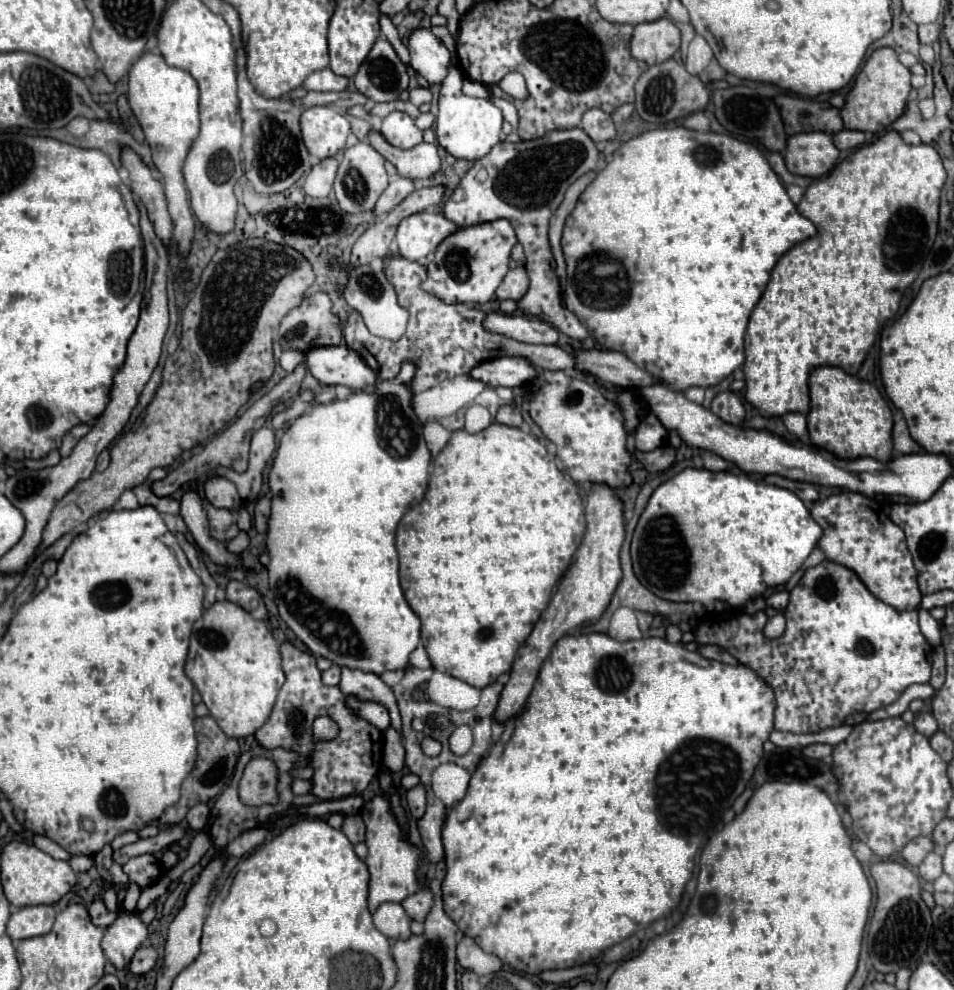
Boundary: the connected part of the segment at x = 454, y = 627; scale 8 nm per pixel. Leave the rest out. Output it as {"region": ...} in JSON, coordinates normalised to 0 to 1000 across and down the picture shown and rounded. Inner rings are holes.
{"region":[[[524,427],[497,439],[476,435],[459,468],[455,464],[444,504],[421,522],[415,536],[419,591],[442,627],[442,652],[453,674],[501,696],[535,678],[543,656],[574,613],[579,595],[597,571],[612,536],[612,508],[602,486],[587,478],[583,464],[562,441]]]}

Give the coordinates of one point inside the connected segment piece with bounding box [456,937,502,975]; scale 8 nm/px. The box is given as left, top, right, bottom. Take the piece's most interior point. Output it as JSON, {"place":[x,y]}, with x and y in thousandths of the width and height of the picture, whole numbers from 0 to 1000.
{"place":[493,966]}

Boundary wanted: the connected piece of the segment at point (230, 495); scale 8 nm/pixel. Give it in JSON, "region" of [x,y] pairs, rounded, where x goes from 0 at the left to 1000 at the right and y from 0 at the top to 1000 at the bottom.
{"region":[[[224,482],[220,486],[216,486],[214,490],[216,496],[216,504],[231,514],[239,514],[243,518],[249,518],[254,512],[254,504],[245,492],[245,488],[241,488],[239,484],[233,482]]]}

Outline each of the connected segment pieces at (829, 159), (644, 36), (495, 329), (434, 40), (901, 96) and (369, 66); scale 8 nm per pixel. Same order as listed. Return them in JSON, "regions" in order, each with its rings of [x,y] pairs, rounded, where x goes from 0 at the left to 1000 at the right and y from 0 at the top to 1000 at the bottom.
{"regions":[[[[860,132],[836,134],[826,138],[824,146],[824,169],[832,177],[843,179],[862,179],[866,177],[878,161],[878,151],[872,144],[872,138]]],[[[694,17],[681,23],[669,23],[660,39],[660,54],[665,60],[677,62],[679,66],[694,64],[702,60],[713,49],[713,31],[711,27]]],[[[514,316],[507,322],[507,330],[516,336],[524,336],[549,346],[585,346],[585,334],[577,326],[566,322],[556,322],[549,318],[528,318]]],[[[434,29],[428,39],[428,52],[432,60],[430,66],[438,76],[442,76],[453,86],[465,82],[470,74],[472,54],[451,29]]],[[[933,47],[918,49],[904,68],[904,72],[899,74],[895,88],[887,98],[887,106],[881,112],[885,128],[895,132],[914,132],[914,134],[933,128],[948,114],[954,92],[956,92],[954,72],[941,62],[939,52]]],[[[396,39],[392,43],[392,47],[388,49],[386,58],[382,60],[382,64],[377,66],[375,74],[371,76],[371,86],[373,90],[384,96],[386,100],[394,102],[394,104],[407,104],[407,102],[415,102],[419,100],[419,94],[428,90],[428,70],[426,66],[417,60],[415,52],[411,49],[411,45],[405,39]]]]}

